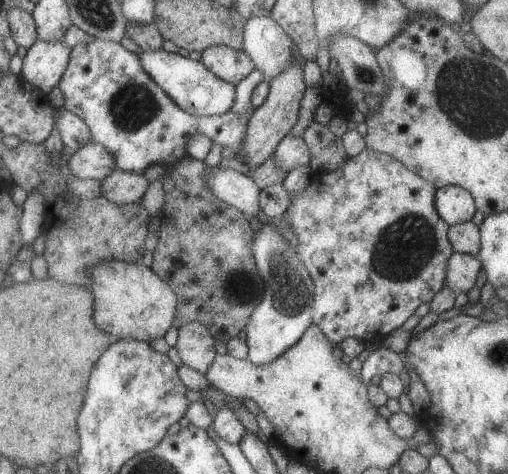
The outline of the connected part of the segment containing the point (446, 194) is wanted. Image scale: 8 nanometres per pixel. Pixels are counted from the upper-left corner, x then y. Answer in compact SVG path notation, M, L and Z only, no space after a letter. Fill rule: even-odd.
M457 185L437 187L434 205L439 218L448 225L470 221L476 210L471 194Z

